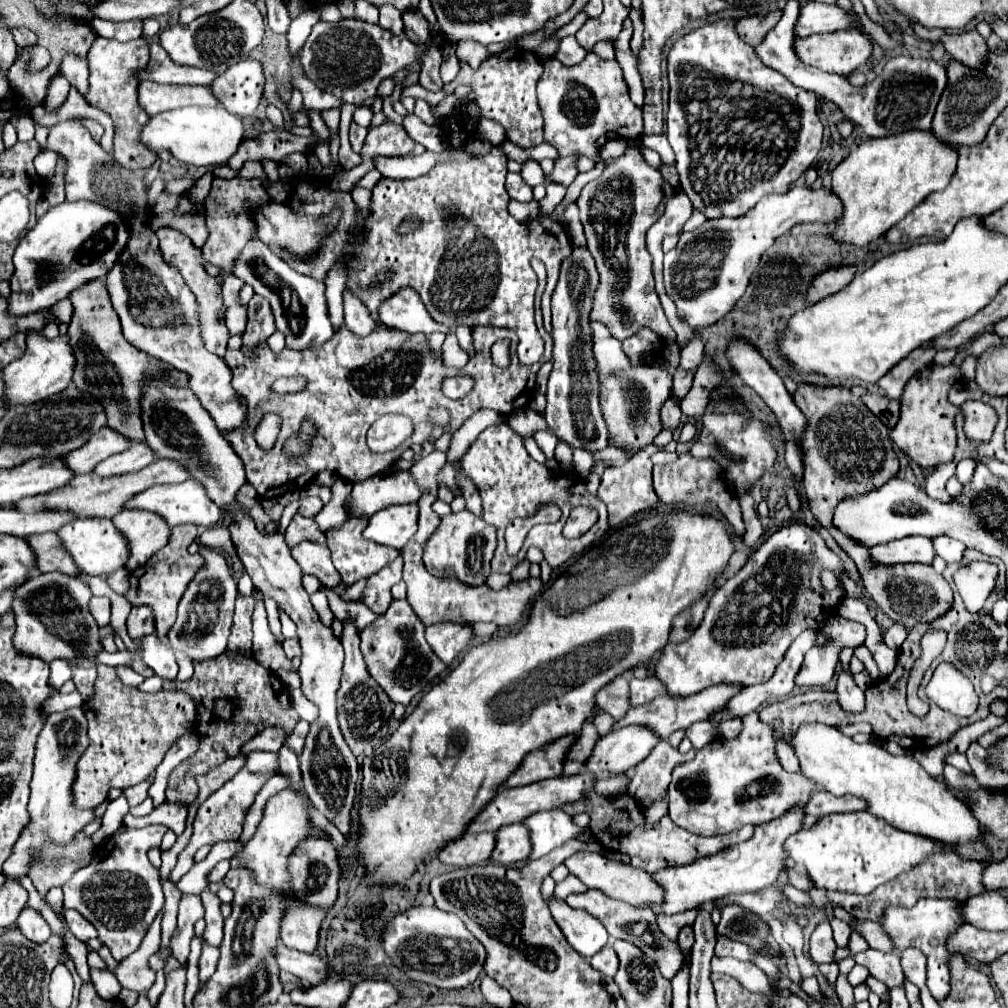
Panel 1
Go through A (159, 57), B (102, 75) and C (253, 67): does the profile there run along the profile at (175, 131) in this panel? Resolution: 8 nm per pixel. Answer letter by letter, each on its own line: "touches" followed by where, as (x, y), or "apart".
A: apart
B: touches (142, 141)
C: touches (230, 111)

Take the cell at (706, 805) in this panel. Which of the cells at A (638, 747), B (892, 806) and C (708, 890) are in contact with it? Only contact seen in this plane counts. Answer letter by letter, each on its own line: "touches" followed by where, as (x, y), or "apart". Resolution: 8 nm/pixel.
A: apart
B: touches (810, 779)
C: touches (780, 816)

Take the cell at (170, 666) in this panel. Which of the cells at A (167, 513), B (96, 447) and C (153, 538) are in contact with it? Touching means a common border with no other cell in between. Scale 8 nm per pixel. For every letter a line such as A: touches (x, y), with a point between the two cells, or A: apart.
A: apart
B: apart
C: apart

